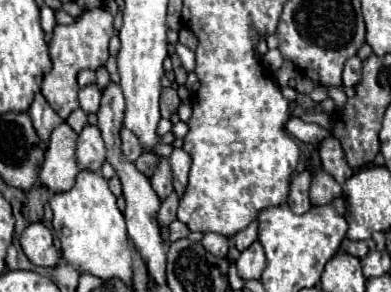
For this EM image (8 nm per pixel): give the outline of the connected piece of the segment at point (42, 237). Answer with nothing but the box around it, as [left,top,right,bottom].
[20,222,60,266]

